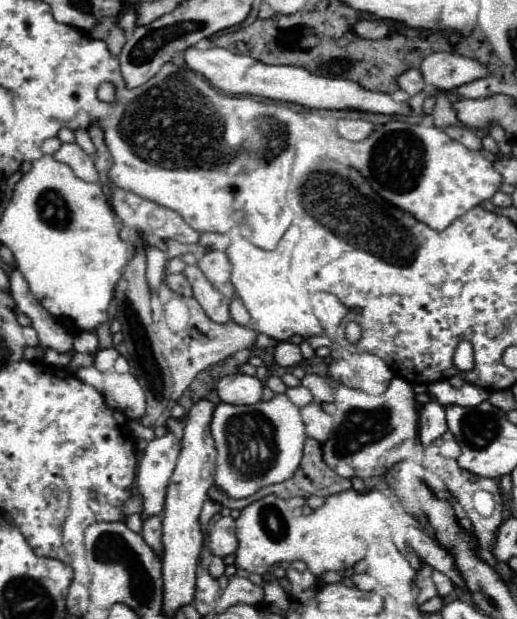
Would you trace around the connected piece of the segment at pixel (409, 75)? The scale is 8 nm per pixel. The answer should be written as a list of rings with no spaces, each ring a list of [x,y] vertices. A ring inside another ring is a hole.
[[[419,69],[405,71],[403,75],[399,75],[397,83],[399,83],[399,87],[403,91],[407,91],[407,95],[415,95],[415,93],[419,93],[419,91],[425,89],[425,83],[423,83],[423,77],[421,77]]]

